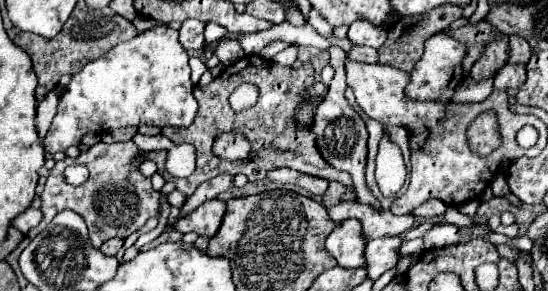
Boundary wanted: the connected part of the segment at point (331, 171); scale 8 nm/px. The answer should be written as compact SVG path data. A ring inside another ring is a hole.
M258 55L242 57L234 65L226 67L222 71L222 75L216 77L212 83L208 83L206 87L194 89L200 109L190 127L186 127L186 129L164 127L162 129L162 135L168 137L174 145L192 143L196 147L196 155L198 155L196 171L186 179L174 179L174 177L170 177L170 173L164 167L166 151L142 153L142 157L152 159L158 165L158 173L166 181L174 181L176 189L182 191L184 195L192 195L200 183L214 179L220 173L230 173L230 175L244 173L248 177L248 181L258 181L258 179L264 179L268 171L278 169L278 167L290 167L290 169L296 169L296 171L302 171L308 175L316 175L316 177L328 179L328 181L340 181L340 183L348 185L350 189L354 189L348 173L334 169L332 165L328 165L328 161L324 161L324 157L320 157L320 151L316 149L316 137L312 137L312 123L296 125L296 109L302 107L304 101L312 101L314 111L320 105L318 95L304 95L304 91L312 85L314 85L314 67L310 63L304 63L300 69L292 69L292 67L280 67ZM240 83L256 85L260 95L258 95L258 101L254 107L244 109L244 111L234 111L228 103L228 97ZM222 133L242 133L244 137L248 137L248 141L252 143L252 155L242 161L226 161L226 159L216 157L212 153L212 145L214 145L216 137L220 137Z

